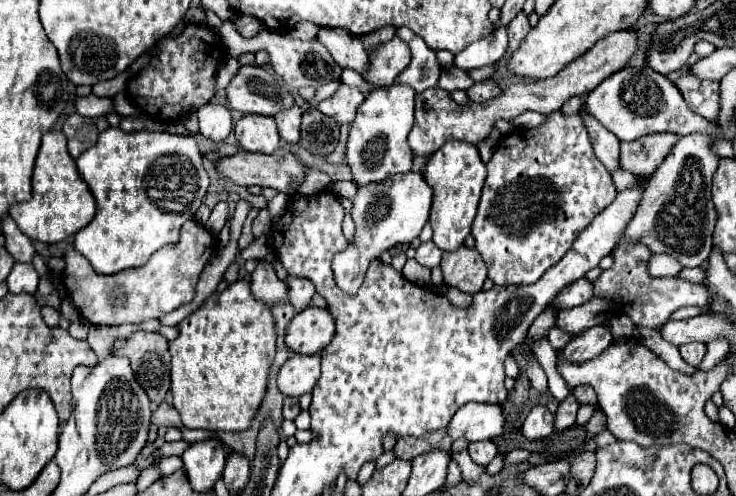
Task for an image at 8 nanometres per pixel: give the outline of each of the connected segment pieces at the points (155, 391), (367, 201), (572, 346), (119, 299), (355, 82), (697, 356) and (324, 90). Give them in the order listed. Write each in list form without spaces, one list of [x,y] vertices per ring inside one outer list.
[[[134,332],[128,338],[114,342],[112,354],[126,356],[130,360],[130,366],[138,384],[146,390],[148,398],[154,404],[164,402],[166,392],[170,390],[170,352],[168,352],[168,340],[164,336],[154,334],[154,332]]]
[[[406,172],[396,174],[390,180],[384,180],[380,184],[366,184],[358,186],[354,204],[352,204],[352,220],[356,224],[354,238],[348,242],[348,248],[338,252],[332,260],[334,280],[346,294],[356,294],[360,288],[364,274],[376,258],[382,256],[382,252],[412,242],[428,222],[428,212],[432,204],[432,188],[424,182],[422,174]]]
[[[594,326],[586,330],[582,336],[574,338],[564,348],[564,358],[572,362],[586,362],[596,358],[602,350],[606,350],[612,344],[612,334],[604,326]]]
[[[188,220],[182,226],[180,242],[174,246],[164,246],[158,250],[150,262],[142,268],[130,268],[114,276],[96,274],[82,254],[76,252],[72,244],[64,252],[64,286],[68,286],[70,298],[80,314],[94,326],[116,326],[124,322],[142,322],[146,318],[160,318],[182,304],[192,302],[198,276],[206,262],[214,254],[216,240],[206,226],[196,220]]]
[[[344,68],[344,80],[342,80],[342,82],[348,84],[348,86],[356,86],[356,88],[360,88],[364,94],[368,94],[370,90],[374,90],[370,84],[366,84],[366,82],[360,78],[358,72],[354,72],[354,70],[350,70],[350,68]]]
[[[702,342],[682,344],[682,346],[680,346],[680,354],[682,354],[682,358],[684,358],[688,364],[696,366],[696,364],[704,358],[704,354],[706,354],[706,344],[702,344]]]
[[[334,80],[332,82],[329,82],[328,84],[323,84],[322,86],[319,86],[316,89],[313,100],[307,101],[302,107],[302,110],[306,111],[311,109],[312,107],[316,107],[322,100],[325,100],[326,98],[332,96],[332,94],[334,94],[340,84],[340,80]]]

